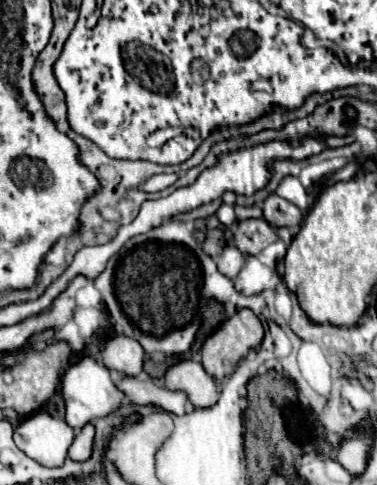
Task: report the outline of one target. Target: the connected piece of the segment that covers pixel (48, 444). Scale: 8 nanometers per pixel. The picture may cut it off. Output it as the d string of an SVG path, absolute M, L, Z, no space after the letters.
M40 411L20 421L14 429L14 441L18 449L40 465L62 467L68 457L68 447L74 441L74 431L66 421Z

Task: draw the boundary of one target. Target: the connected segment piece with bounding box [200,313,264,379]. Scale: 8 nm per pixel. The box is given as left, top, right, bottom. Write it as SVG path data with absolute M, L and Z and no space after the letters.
M238 313L224 321L222 327L206 339L202 347L202 365L214 379L230 377L236 365L256 349L264 339L264 327L260 319L246 321Z

